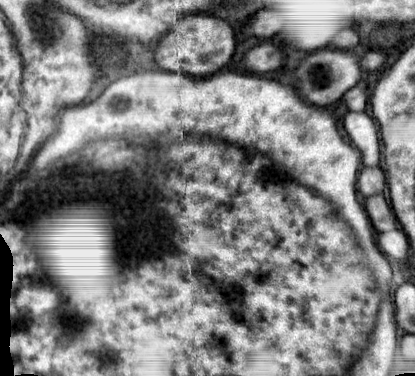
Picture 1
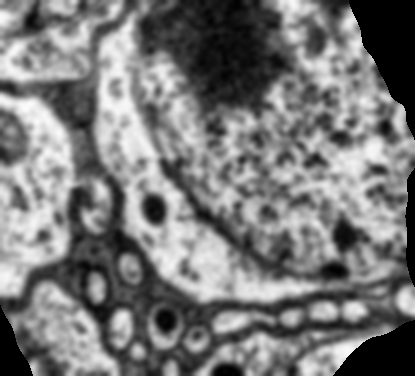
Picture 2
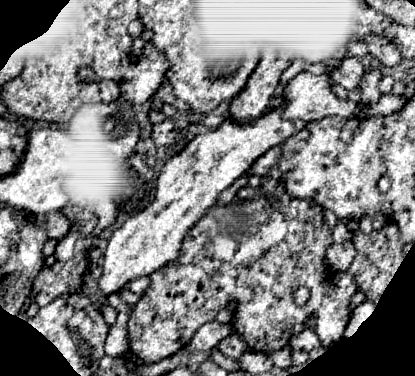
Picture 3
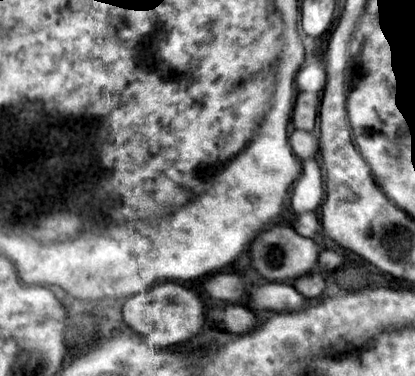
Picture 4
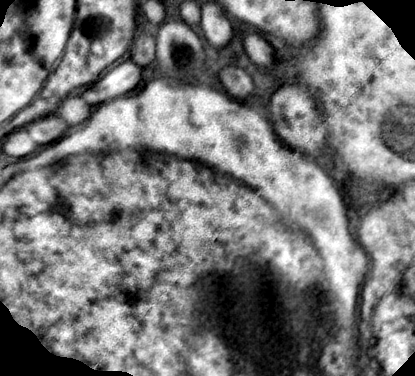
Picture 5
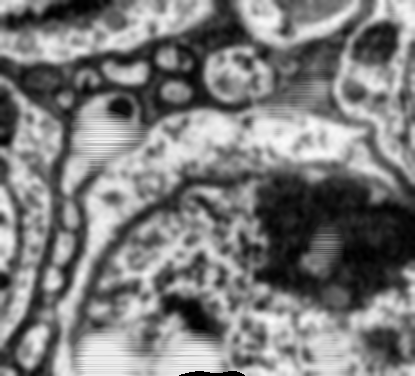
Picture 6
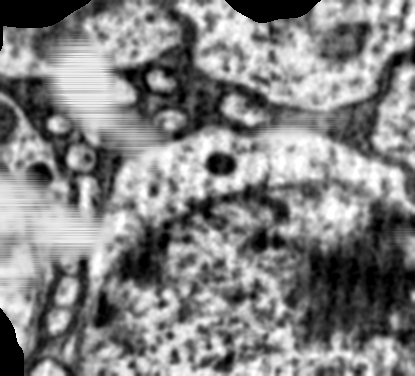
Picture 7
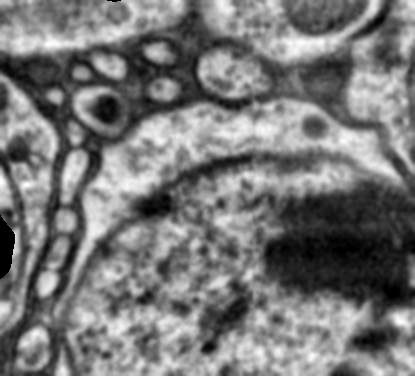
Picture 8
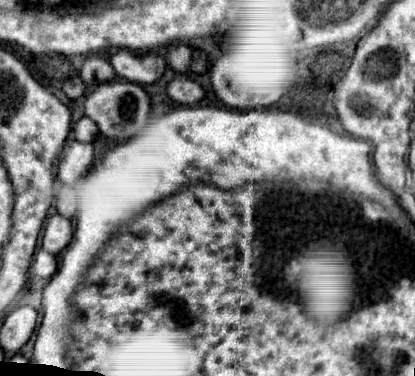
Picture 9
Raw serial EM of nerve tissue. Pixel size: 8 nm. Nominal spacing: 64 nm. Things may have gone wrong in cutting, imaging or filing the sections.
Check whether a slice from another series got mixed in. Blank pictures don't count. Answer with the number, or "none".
3

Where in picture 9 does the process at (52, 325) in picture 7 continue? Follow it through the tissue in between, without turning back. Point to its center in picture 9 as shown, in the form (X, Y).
(46, 264)

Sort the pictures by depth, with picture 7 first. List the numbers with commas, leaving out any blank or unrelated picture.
7, 2, 5, 8, 1, 4, 6, 9

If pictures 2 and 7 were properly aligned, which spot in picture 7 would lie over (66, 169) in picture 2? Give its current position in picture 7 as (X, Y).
(287, 93)

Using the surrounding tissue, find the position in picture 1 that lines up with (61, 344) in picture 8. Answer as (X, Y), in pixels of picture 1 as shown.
(384, 306)

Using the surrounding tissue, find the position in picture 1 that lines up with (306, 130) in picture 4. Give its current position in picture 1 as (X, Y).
(375, 192)

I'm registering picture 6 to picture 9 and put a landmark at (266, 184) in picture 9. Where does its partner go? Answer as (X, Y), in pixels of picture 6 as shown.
(267, 178)

